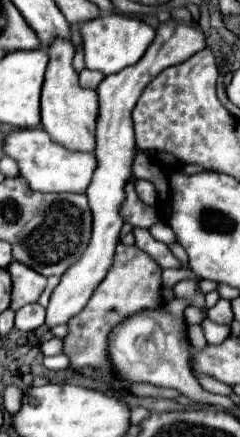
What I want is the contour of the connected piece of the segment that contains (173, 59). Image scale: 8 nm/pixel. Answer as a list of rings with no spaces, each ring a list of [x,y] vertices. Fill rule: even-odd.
[[[170,18],[168,22],[162,22],[156,30],[156,38],[146,50],[146,54],[132,66],[110,74],[102,80],[98,86],[98,98],[100,98],[100,116],[98,116],[98,128],[96,128],[96,170],[92,176],[92,182],[86,190],[90,210],[94,216],[94,228],[92,238],[80,256],[80,260],[68,268],[68,272],[60,278],[60,284],[52,292],[50,304],[48,304],[48,316],[46,324],[48,328],[66,324],[72,316],[76,316],[90,300],[94,288],[104,280],[104,276],[110,270],[110,264],[114,262],[116,246],[120,244],[120,228],[122,228],[122,216],[120,206],[126,198],[124,186],[132,176],[132,162],[136,154],[134,144],[134,122],[132,122],[132,110],[142,94],[142,90],[148,86],[152,78],[156,78],[164,68],[174,66],[178,62],[188,60],[192,54],[200,52],[206,46],[206,36],[202,30],[198,30],[194,24],[180,24],[178,20]]]

